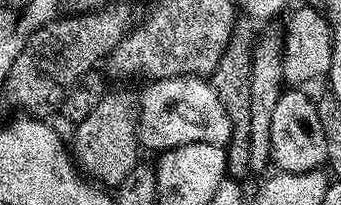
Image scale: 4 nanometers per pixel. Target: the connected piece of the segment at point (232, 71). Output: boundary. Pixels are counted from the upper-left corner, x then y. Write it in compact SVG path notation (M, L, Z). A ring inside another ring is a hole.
M246 16L236 17L233 24L233 32L229 36L229 44L217 64L217 68L209 76L209 81L225 112L231 121L231 139L225 147L227 152L227 173L238 180L245 179L247 173L252 173L253 167L249 164L249 116L251 115L251 53L255 47L257 37L256 19Z

